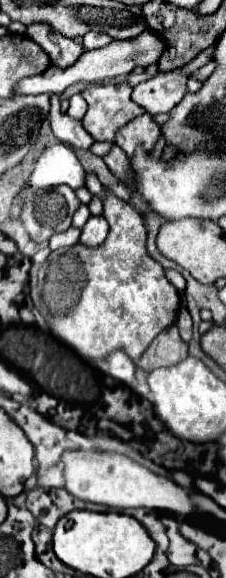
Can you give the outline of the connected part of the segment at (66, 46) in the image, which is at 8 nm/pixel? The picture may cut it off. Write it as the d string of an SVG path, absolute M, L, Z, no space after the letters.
M47 23L27 25L27 35L37 45L41 45L41 49L51 57L53 65L57 65L57 67L67 67L67 65L75 63L75 59L79 59L79 55L83 53L83 45L75 43L69 37L59 35Z

